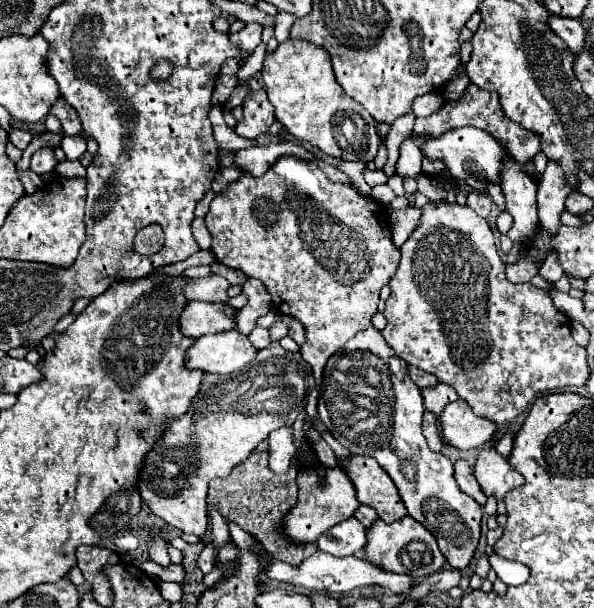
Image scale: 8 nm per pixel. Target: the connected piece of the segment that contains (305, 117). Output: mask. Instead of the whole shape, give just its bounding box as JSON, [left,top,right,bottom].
[263,39,381,161]

